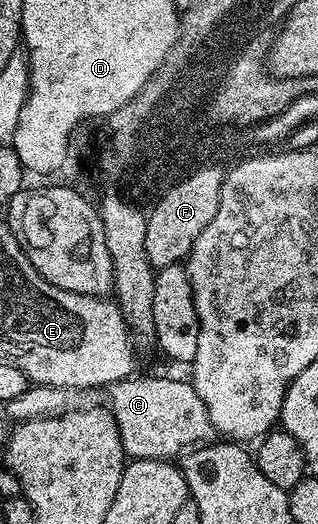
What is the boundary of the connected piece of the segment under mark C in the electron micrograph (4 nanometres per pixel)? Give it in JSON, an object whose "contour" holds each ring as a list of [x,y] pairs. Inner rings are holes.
{"contour":[[[130,377],[120,379],[108,388],[109,412],[115,417],[121,444],[126,456],[134,459],[164,459],[173,461],[182,453],[204,444],[214,438],[215,432],[211,425],[211,417],[207,417],[207,409],[203,401],[199,401],[199,393],[195,393],[192,382],[181,379],[137,379]]]}

